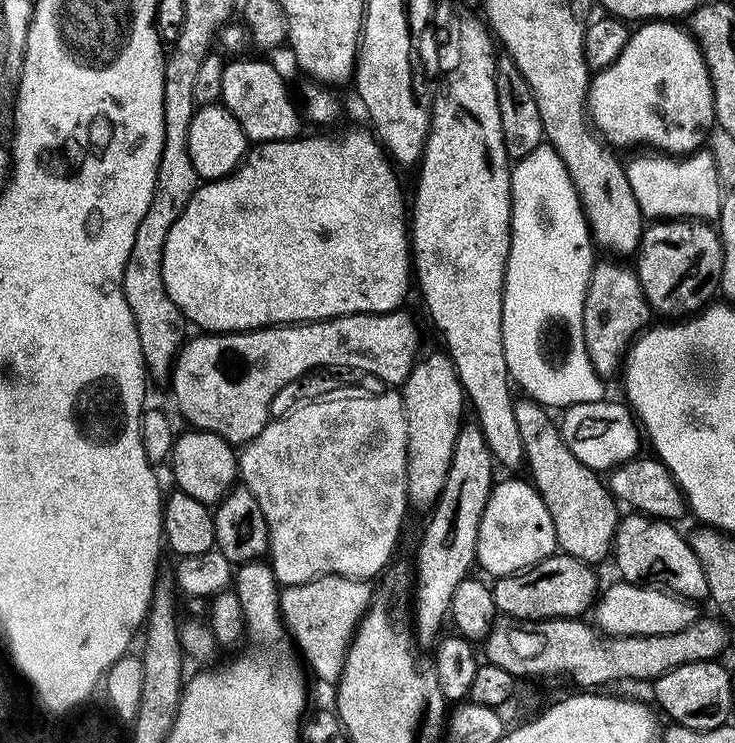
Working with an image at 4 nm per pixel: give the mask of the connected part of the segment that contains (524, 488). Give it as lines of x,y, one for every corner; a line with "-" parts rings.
527,479
504,480
495,485
478,526
476,559
492,578
522,572
557,551
554,522
546,502

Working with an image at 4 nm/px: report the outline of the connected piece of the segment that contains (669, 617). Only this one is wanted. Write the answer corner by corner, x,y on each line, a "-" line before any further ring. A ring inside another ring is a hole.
615,582
599,593
594,604
594,624
605,636
657,636
678,634
698,619
697,605
659,586

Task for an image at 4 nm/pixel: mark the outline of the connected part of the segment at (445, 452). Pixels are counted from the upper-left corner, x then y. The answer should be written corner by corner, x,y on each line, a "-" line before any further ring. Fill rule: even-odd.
443,351
421,355
402,385
408,439
408,503
425,510
439,500
454,454
454,442
465,419
464,387
456,376
456,367

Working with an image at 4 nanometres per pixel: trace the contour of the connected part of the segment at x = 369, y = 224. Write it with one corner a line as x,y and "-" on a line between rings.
367,127
364,128
352,128
341,136
304,134
295,140
266,140
263,143
253,143
231,176
224,176
221,180
209,180
197,187
190,202
186,202
178,222
170,226
170,234
166,234
166,246
162,254
162,278
166,294
174,298
174,302
180,308
181,317
189,325
197,324
200,327
197,329
208,334
250,332
254,328
293,322
333,320
336,316
350,314
395,312
403,305
400,303
408,296
408,280
410,284
414,276
410,259
410,232
406,227
404,192
400,189
400,180
396,177
397,169
393,161
375,135

